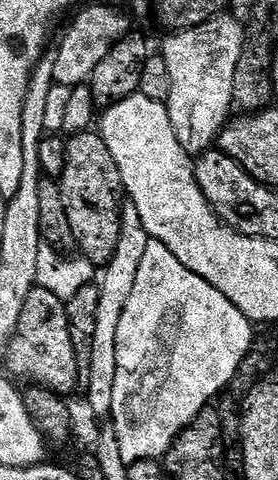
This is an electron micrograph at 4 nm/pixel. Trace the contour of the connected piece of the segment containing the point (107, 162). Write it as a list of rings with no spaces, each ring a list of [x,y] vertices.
[[[88,130],[67,140],[65,170],[57,180],[61,198],[65,202],[65,214],[69,214],[69,230],[75,239],[74,247],[80,248],[82,259],[96,266],[106,266],[117,250],[117,238],[121,238],[125,193],[121,182],[121,170],[109,154],[102,135]]]

